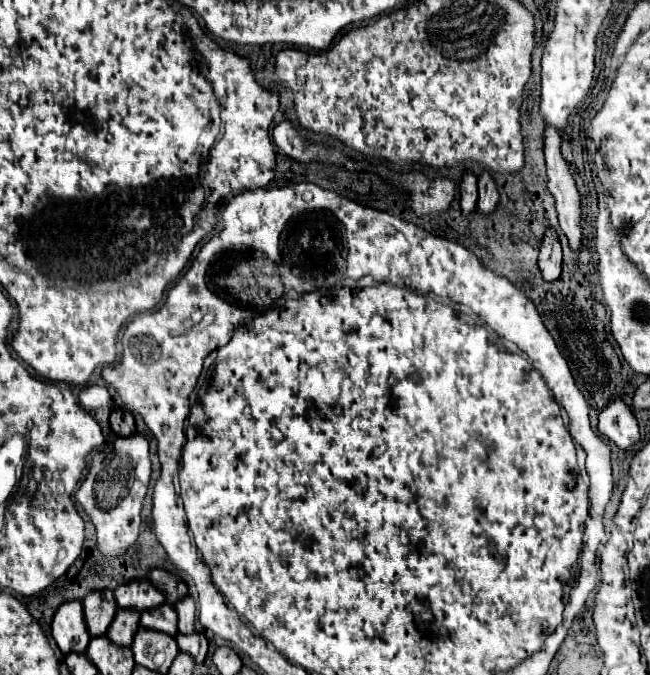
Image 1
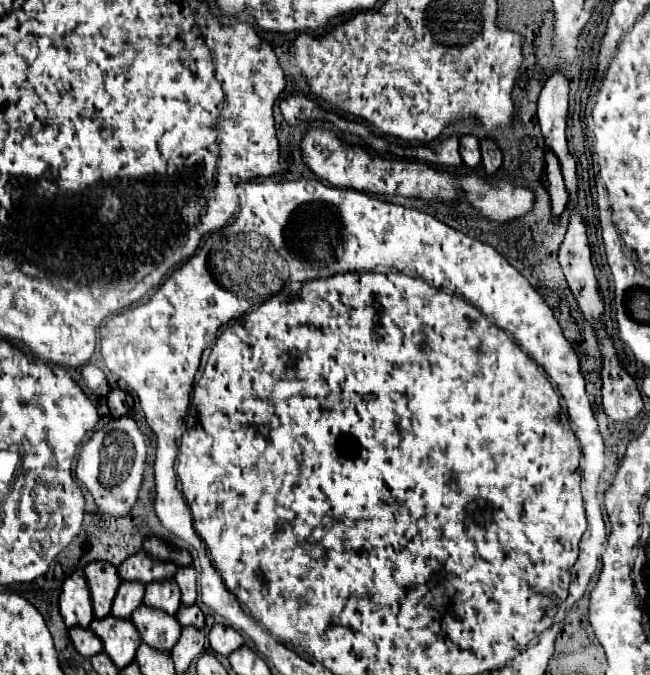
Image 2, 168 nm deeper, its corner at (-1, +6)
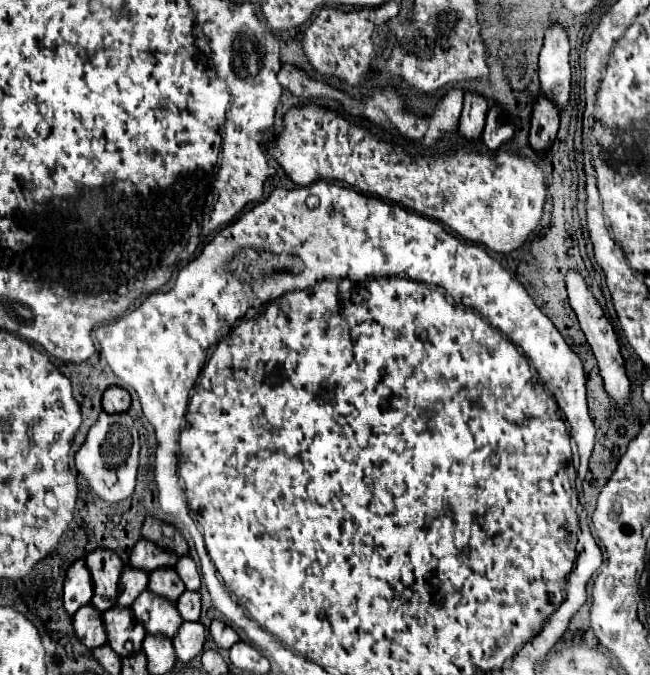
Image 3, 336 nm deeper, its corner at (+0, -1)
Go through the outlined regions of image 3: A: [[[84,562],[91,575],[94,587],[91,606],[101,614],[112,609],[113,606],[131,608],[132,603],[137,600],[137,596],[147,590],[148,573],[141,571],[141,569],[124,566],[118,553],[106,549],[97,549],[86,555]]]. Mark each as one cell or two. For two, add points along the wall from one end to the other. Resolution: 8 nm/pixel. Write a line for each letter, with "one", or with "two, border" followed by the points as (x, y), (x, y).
A: two, border (124, 566), (118, 580), (116, 605)

